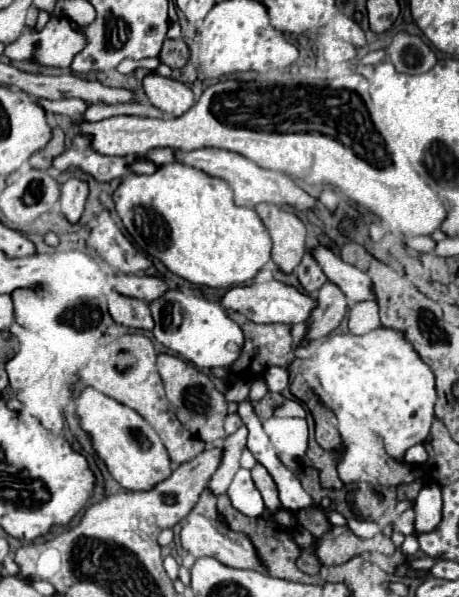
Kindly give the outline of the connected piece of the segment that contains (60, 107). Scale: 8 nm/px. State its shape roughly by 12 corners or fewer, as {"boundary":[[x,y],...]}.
{"boundary":[[38,99],[34,101],[46,113],[76,119],[86,111],[82,99]]}

